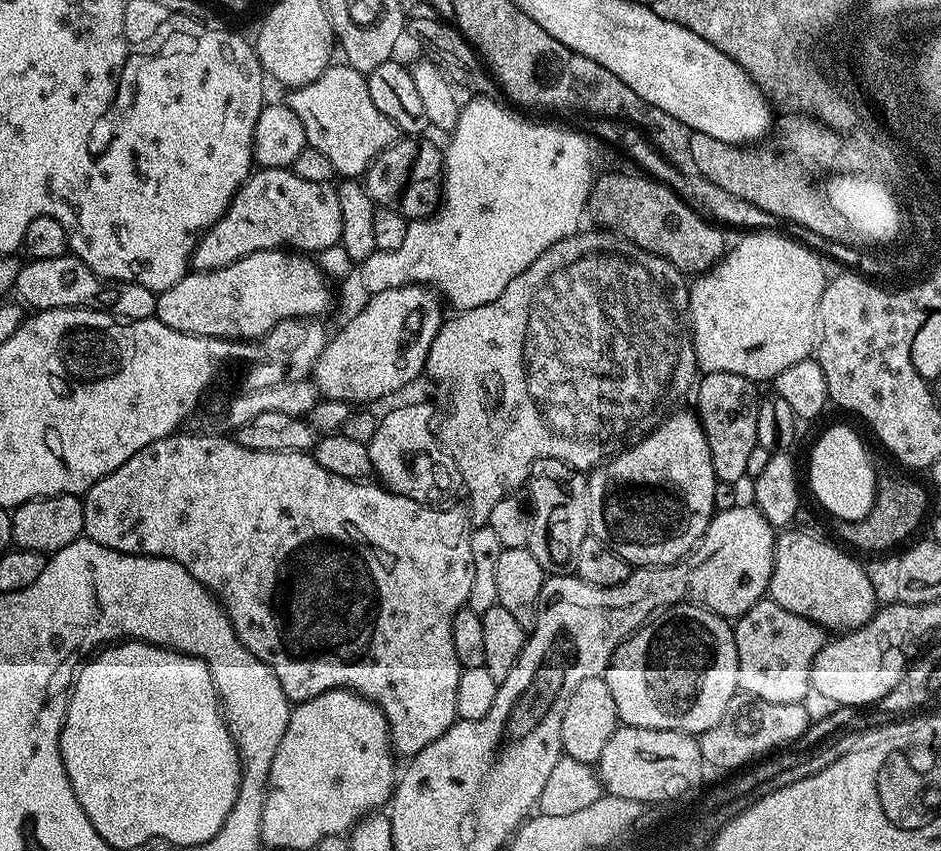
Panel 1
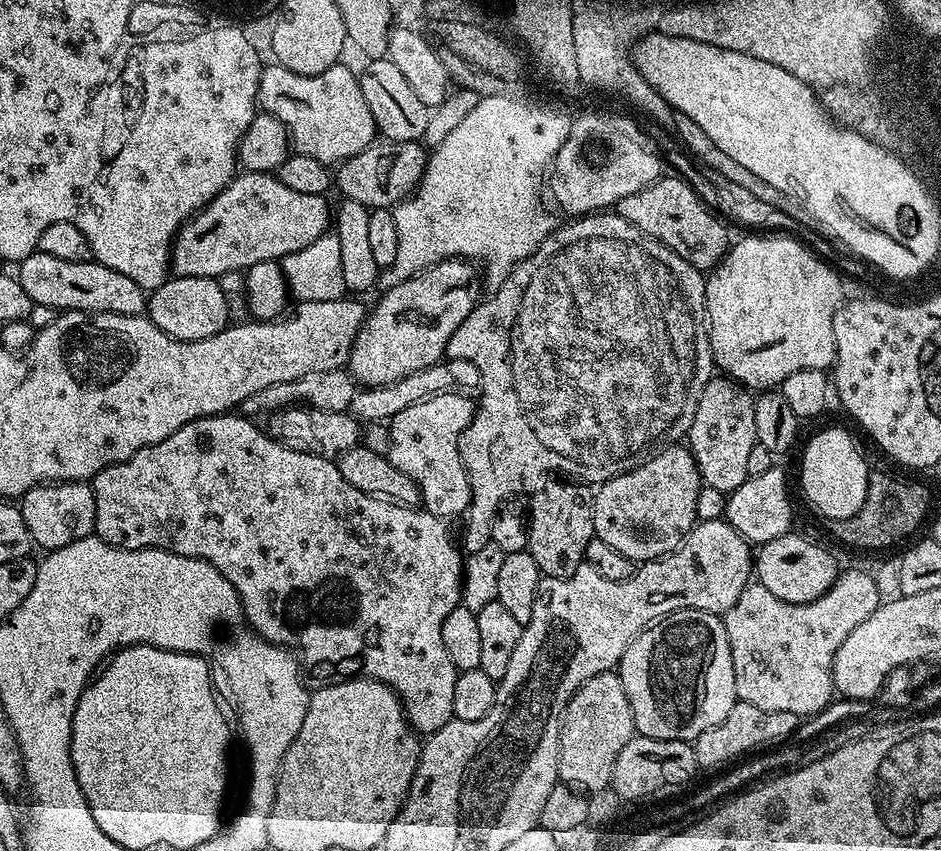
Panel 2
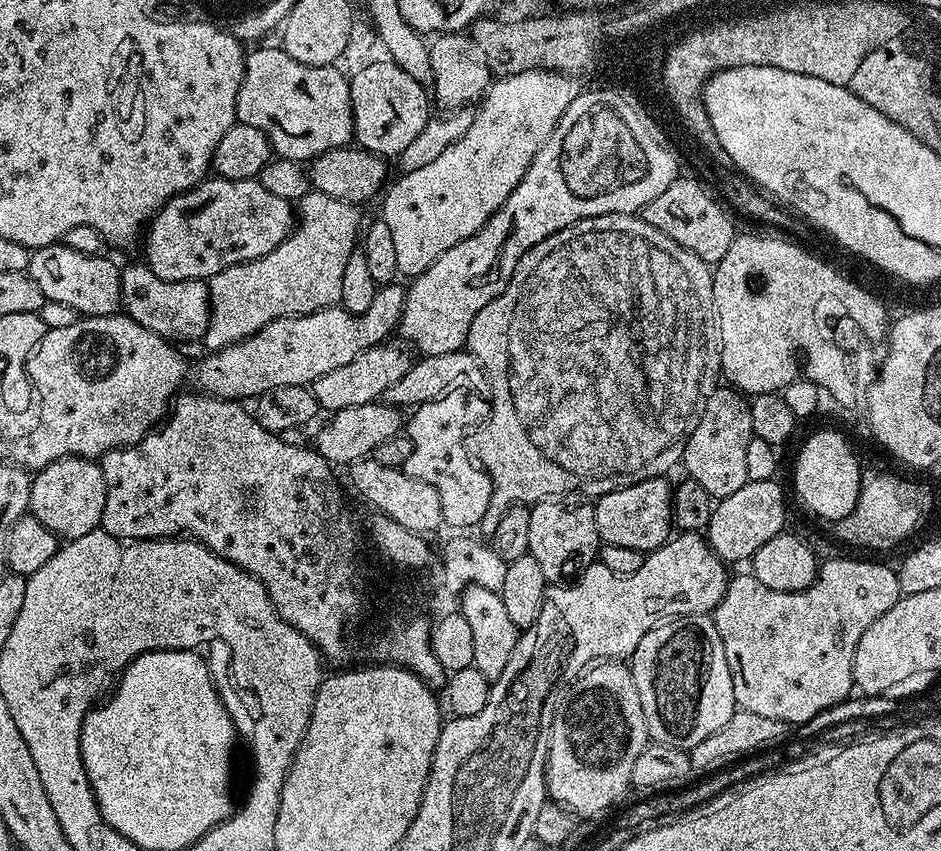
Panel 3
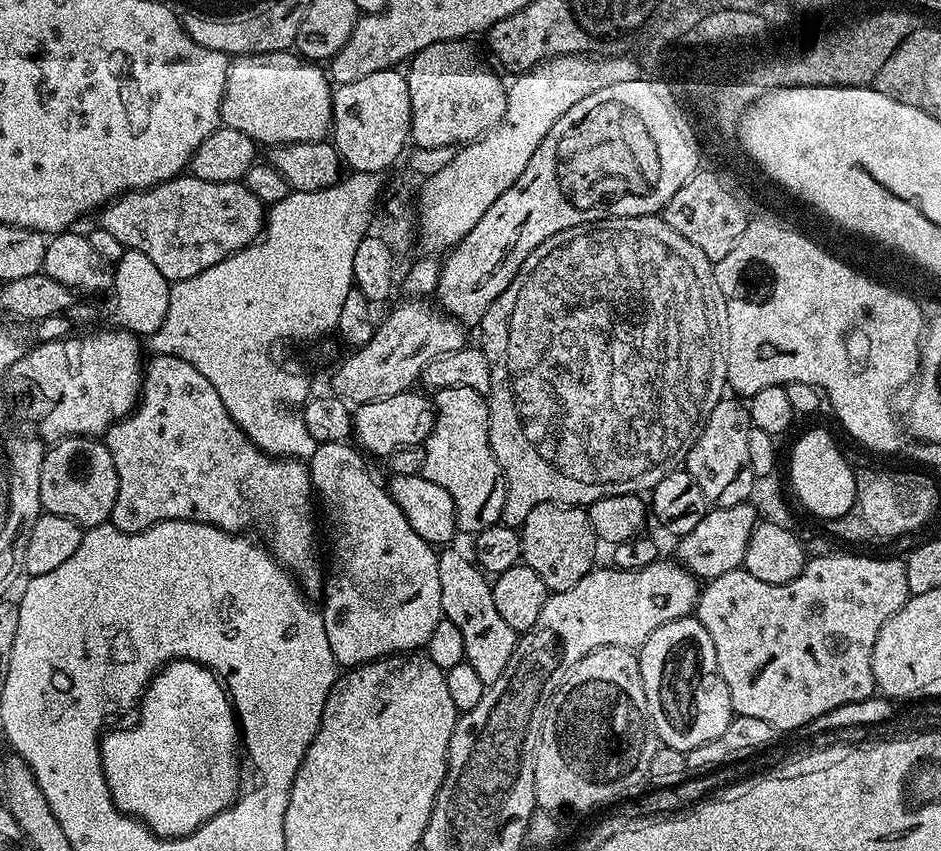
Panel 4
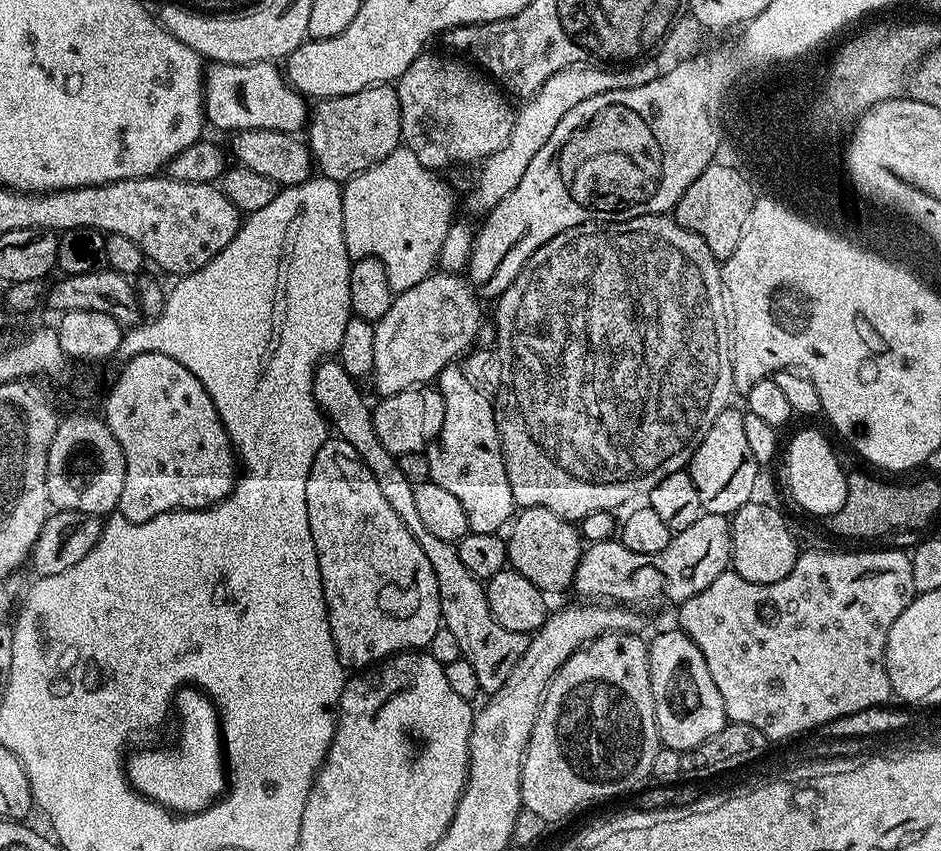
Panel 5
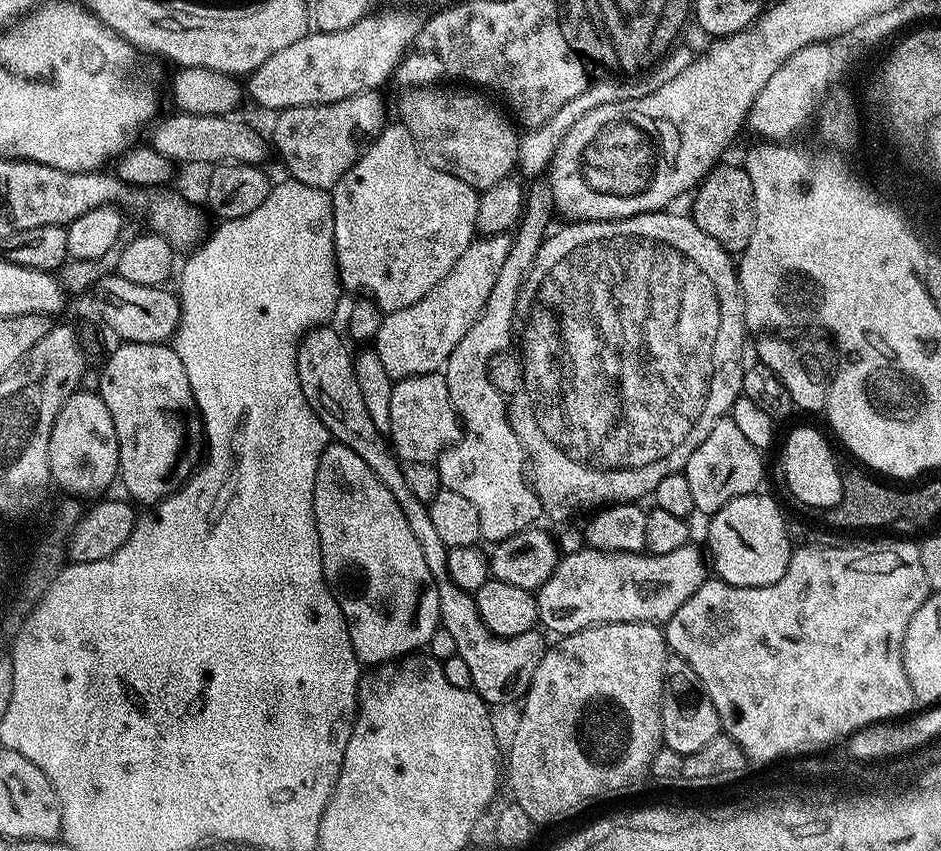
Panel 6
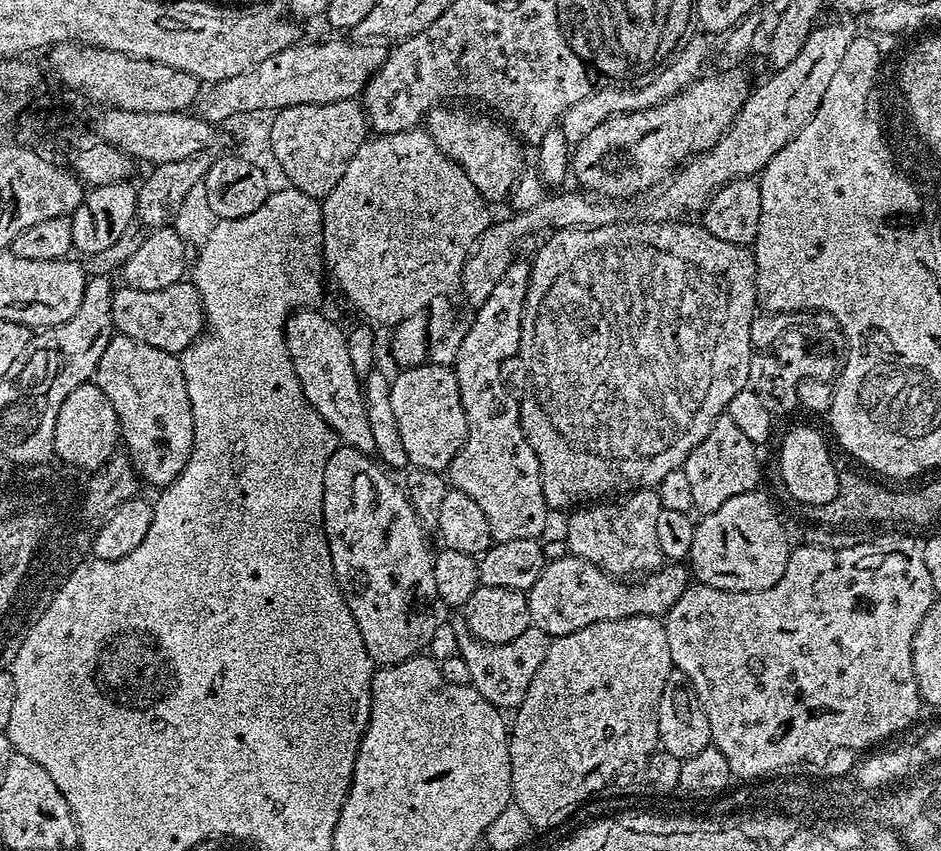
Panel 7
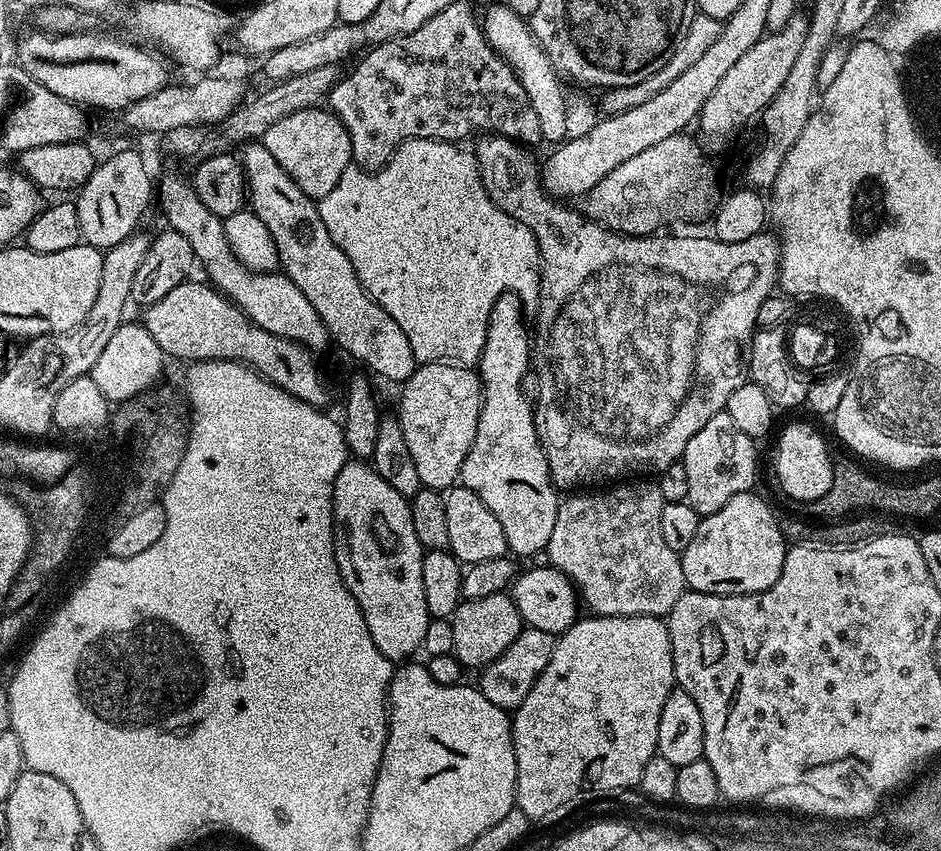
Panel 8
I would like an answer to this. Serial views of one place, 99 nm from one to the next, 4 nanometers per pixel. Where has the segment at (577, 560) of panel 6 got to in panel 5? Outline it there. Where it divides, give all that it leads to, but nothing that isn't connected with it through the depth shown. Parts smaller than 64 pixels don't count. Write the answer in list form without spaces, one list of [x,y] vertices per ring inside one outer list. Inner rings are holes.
[[[705,512],[698,522],[675,533],[670,546],[658,550],[658,554],[634,554],[616,538],[589,543],[578,562],[574,592],[585,596],[580,598],[588,602],[615,602],[632,610],[660,608],[664,596],[668,600],[683,602],[706,590],[714,578],[729,571],[731,558],[732,525],[729,517]]]

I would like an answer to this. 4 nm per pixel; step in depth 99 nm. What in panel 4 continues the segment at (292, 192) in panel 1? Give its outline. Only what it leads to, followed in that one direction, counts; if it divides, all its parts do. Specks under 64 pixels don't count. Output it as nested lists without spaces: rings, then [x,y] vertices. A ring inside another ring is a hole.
[[[181,174],[164,184],[156,185],[154,188],[125,192],[123,196],[116,197],[112,203],[105,204],[99,216],[98,227],[102,230],[110,230],[110,234],[114,234],[114,238],[118,238],[118,242],[122,242],[125,249],[133,248],[139,252],[144,252],[146,258],[150,258],[150,262],[154,262],[154,266],[158,266],[158,270],[162,270],[162,274],[169,282],[175,282],[194,278],[198,274],[202,274],[202,270],[210,270],[210,266],[218,266],[218,262],[222,262],[227,256],[233,256],[235,252],[240,252],[242,249],[249,248],[250,245],[255,244],[264,230],[266,206],[261,200],[254,198],[254,194],[250,194],[250,190],[242,182],[206,182],[202,178],[191,174]]]

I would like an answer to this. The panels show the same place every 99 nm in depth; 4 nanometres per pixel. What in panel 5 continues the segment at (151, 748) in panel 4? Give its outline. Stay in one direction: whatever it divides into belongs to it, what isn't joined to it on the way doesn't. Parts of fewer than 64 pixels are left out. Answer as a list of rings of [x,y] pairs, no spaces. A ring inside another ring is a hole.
[[[189,686],[180,696],[180,716],[184,716],[184,752],[170,752],[166,748],[138,752],[127,759],[128,780],[136,791],[148,800],[160,804],[169,812],[191,814],[201,812],[216,803],[226,791],[226,757],[222,751],[220,718],[210,697],[199,688]]]

